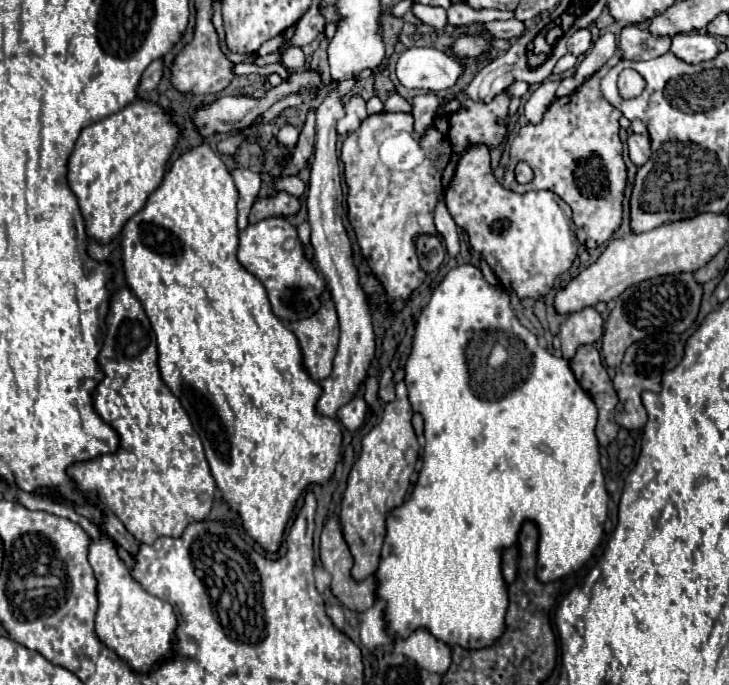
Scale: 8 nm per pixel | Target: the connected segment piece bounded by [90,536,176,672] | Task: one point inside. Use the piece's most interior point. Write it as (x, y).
(140, 627)

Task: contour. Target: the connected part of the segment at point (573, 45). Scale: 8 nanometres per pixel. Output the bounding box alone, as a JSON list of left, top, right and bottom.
[568,28,592,56]

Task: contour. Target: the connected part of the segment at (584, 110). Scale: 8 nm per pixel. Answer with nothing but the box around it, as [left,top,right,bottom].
[502,48,628,248]

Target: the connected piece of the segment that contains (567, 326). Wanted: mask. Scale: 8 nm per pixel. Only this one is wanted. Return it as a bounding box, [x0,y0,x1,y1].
[560,308,604,360]

